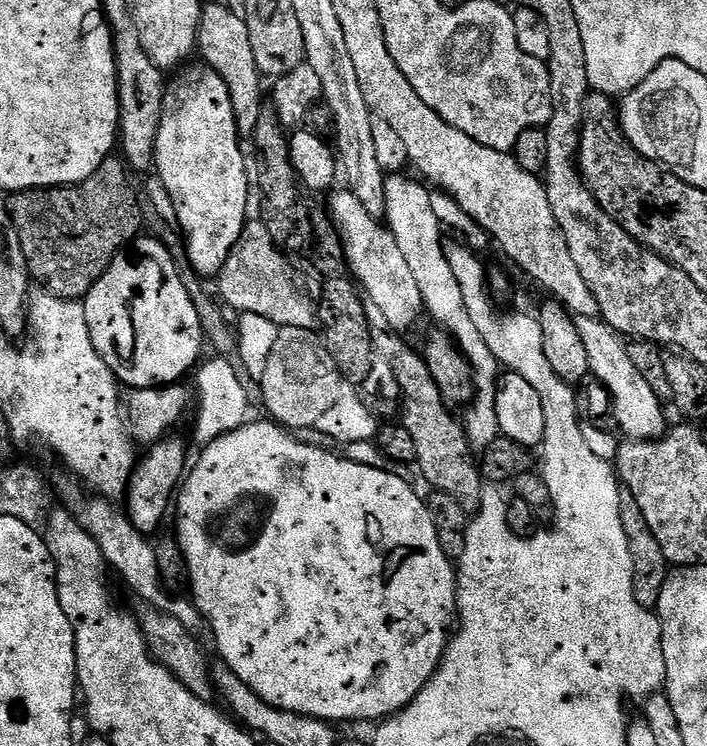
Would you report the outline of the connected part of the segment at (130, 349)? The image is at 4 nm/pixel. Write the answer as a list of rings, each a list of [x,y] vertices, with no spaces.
[[[153,238],[133,240],[124,251],[116,255],[114,262],[110,262],[106,274],[98,278],[98,282],[84,297],[82,307],[94,350],[98,350],[102,362],[112,368],[117,381],[129,389],[175,385],[184,380],[183,376],[192,367],[191,372],[201,363],[200,351],[203,348],[205,350],[206,341],[198,313],[161,241]]]

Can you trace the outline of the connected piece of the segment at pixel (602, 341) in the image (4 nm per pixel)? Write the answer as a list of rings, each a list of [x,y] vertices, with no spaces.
[[[581,316],[576,320],[576,325],[582,338],[582,346],[586,348],[591,375],[597,376],[612,395],[615,427],[617,429],[620,427],[625,432],[623,435],[632,440],[655,440],[657,436],[663,436],[666,431],[665,405],[654,394],[654,390],[650,390],[646,378],[638,374],[634,362],[630,362],[628,344],[609,324],[595,316]]]

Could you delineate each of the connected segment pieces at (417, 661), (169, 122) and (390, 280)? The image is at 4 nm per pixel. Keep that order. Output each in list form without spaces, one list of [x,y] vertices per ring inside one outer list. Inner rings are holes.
[[[267,419],[249,422],[234,429],[233,432],[226,433],[218,439],[203,445],[200,457],[191,465],[190,471],[185,475],[174,500],[174,516],[176,512],[176,532],[174,538],[179,542],[184,557],[188,563],[188,579],[190,581],[190,596],[196,608],[200,611],[201,617],[212,627],[212,636],[216,639],[216,648],[220,651],[219,659],[227,664],[228,668],[234,672],[258,696],[272,707],[281,708],[283,711],[293,711],[294,714],[313,716],[327,722],[337,722],[336,720],[380,720],[395,716],[410,703],[413,698],[430,682],[430,678],[438,670],[440,659],[444,657],[444,651],[448,649],[448,641],[454,635],[454,625],[458,620],[456,610],[456,574],[457,569],[453,561],[448,559],[446,554],[442,554],[442,546],[438,546],[438,530],[434,530],[434,518],[430,514],[425,497],[419,496],[406,481],[400,476],[395,476],[392,472],[387,472],[384,468],[371,468],[368,464],[359,464],[356,460],[343,460],[340,456],[335,456],[332,452],[327,452],[324,448],[315,448],[312,444],[303,444],[300,440],[295,440],[291,431],[285,430],[275,422]]]
[[[196,62],[193,68],[185,67],[180,77],[176,81],[167,85],[164,93],[164,109],[162,110],[162,118],[158,126],[158,142],[156,143],[156,163],[154,165],[155,175],[160,176],[162,182],[165,183],[166,190],[172,199],[171,215],[174,217],[175,223],[178,225],[179,231],[182,233],[185,243],[188,247],[190,262],[193,264],[194,270],[199,272],[201,277],[215,277],[224,269],[224,263],[227,262],[228,256],[234,250],[234,246],[238,242],[238,238],[242,234],[246,221],[249,219],[248,213],[248,188],[250,192],[250,168],[244,165],[244,152],[240,149],[242,137],[238,129],[236,129],[236,119],[234,118],[234,106],[230,102],[230,90],[226,90],[226,82],[222,82],[222,78],[213,68],[208,67],[203,62]]]
[[[347,190],[335,192],[331,193],[330,215],[336,225],[336,233],[340,236],[340,245],[344,248],[348,271],[353,281],[362,289],[367,303],[382,314],[385,325],[397,334],[404,334],[426,312],[422,290],[418,290],[418,282],[414,282],[410,265],[406,263],[406,257],[392,231],[377,217],[372,216],[370,210],[366,210],[366,206],[358,202],[356,195]]]

